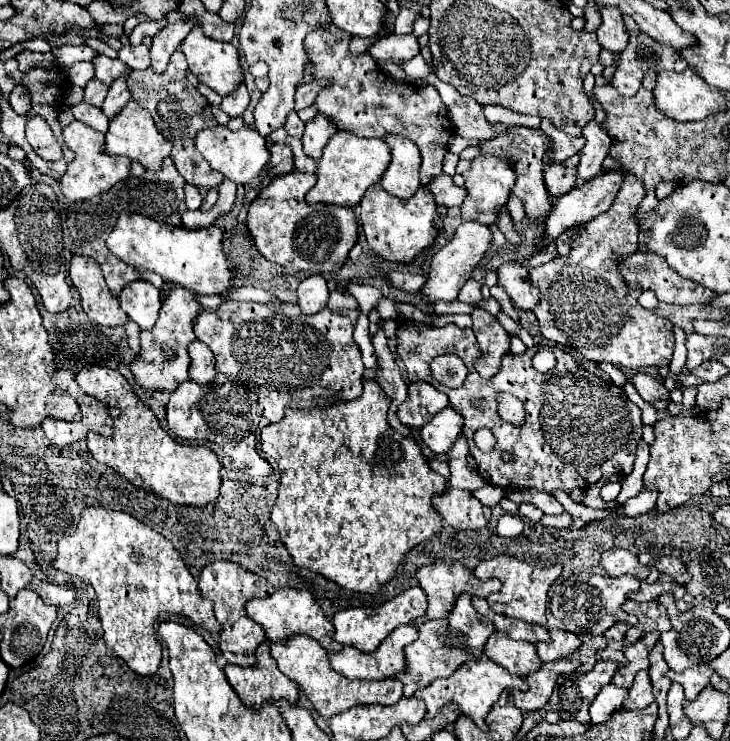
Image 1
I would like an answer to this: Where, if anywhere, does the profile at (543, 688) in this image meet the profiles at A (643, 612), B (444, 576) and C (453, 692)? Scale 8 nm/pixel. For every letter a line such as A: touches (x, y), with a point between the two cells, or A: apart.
A: apart
B: apart
C: touches (525, 689)

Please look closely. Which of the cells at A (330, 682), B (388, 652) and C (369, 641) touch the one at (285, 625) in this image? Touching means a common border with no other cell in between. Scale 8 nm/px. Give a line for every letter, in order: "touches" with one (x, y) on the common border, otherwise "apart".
A: touches (303, 635)
B: touches (337, 652)
C: touches (333, 634)

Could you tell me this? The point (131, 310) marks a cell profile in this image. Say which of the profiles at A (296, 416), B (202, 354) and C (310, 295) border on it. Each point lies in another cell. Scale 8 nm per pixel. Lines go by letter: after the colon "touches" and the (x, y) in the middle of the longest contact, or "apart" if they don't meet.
A: apart
B: apart
C: apart

